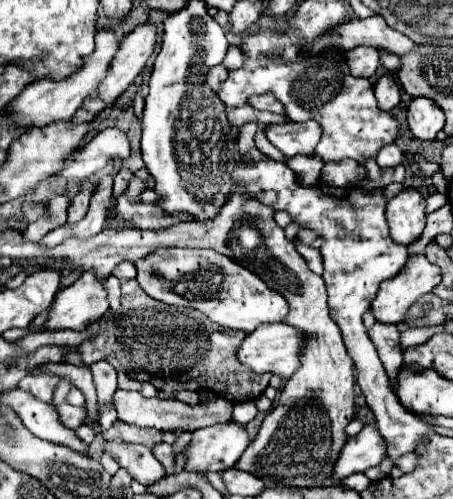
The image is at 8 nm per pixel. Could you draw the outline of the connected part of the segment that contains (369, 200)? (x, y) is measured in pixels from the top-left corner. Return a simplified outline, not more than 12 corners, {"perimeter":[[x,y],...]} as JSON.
{"perimeter":[[253,148],[245,190],[323,238],[331,318],[389,456],[433,426],[399,404],[361,322],[409,256],[383,192],[299,184]]}

